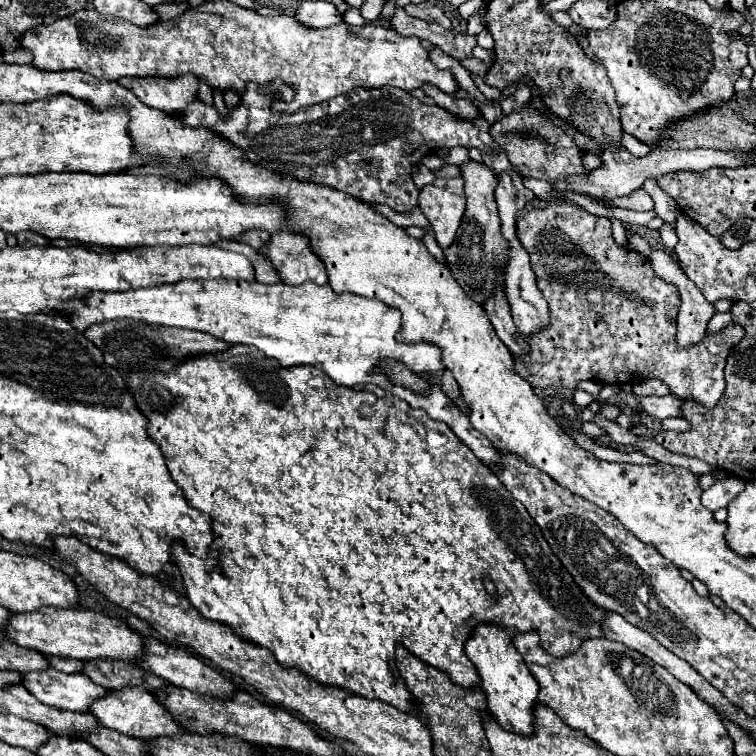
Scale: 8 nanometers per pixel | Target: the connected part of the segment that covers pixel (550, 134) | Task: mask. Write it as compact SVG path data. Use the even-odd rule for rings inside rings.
M524 107L522 111L514 111L510 117L504 117L500 123L494 123L490 127L490 135L500 147L506 149L510 163L518 167L520 175L524 177L556 181L558 177L572 177L578 173L586 173L586 169L582 167L580 151L572 143L572 139L550 119L538 115L530 107Z

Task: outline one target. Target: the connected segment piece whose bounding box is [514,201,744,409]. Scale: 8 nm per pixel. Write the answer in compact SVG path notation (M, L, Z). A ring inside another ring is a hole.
M552 203L544 209L534 209L516 221L516 233L520 245L530 255L532 271L538 279L538 289L550 307L550 325L538 335L526 337L530 353L514 359L514 369L534 389L566 387L574 389L580 381L590 379L600 385L608 383L638 383L640 379L660 379L668 385L672 395L680 399L690 397L706 409L712 409L725 389L724 367L728 349L740 343L744 329L738 323L730 323L718 333L706 333L704 339L692 347L680 347L676 343L676 319L680 296L674 285L660 281L650 261L626 247L618 247L612 237L612 227L606 217L596 217L578 205Z

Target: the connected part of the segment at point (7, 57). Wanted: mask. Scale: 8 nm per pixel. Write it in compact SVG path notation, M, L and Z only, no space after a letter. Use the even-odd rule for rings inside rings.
M16 49L12 53L4 53L2 57L8 63L18 63L18 65L24 65L24 63L30 65L32 63L32 53L30 51L24 51L24 49Z

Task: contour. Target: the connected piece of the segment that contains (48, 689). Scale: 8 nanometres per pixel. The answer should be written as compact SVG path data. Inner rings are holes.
M48 667L48 671L30 671L24 675L24 687L38 699L56 709L88 711L88 707L108 695L108 691L92 683L84 675L64 675Z

